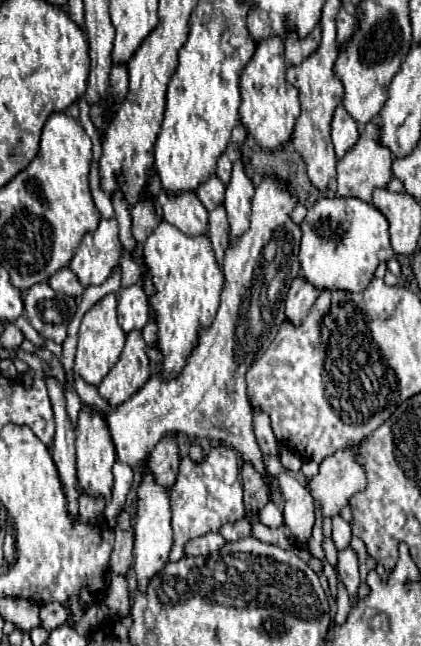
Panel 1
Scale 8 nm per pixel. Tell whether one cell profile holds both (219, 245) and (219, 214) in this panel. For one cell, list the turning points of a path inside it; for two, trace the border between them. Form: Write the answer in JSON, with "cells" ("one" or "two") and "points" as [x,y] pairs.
{"cells":"one","points":[[216,230]]}

